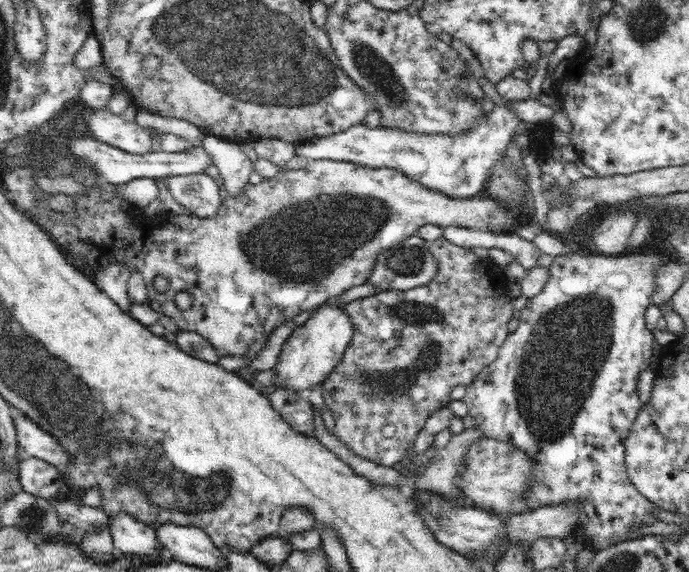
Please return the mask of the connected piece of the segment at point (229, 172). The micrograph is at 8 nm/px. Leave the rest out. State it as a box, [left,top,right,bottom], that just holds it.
[202,133,254,194]

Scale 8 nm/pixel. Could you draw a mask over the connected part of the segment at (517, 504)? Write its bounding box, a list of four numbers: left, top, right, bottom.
[455,437,530,513]

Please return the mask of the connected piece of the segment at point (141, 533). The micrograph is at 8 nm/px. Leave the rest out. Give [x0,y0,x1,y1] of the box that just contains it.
[109,512,160,554]

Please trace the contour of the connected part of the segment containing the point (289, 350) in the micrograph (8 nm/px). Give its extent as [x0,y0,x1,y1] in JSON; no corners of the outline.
[276,301,354,391]

